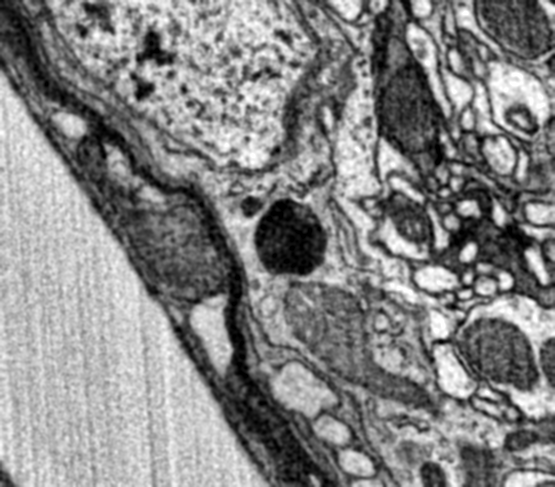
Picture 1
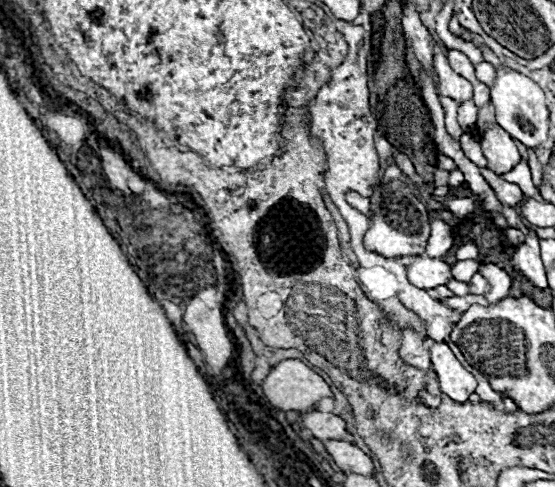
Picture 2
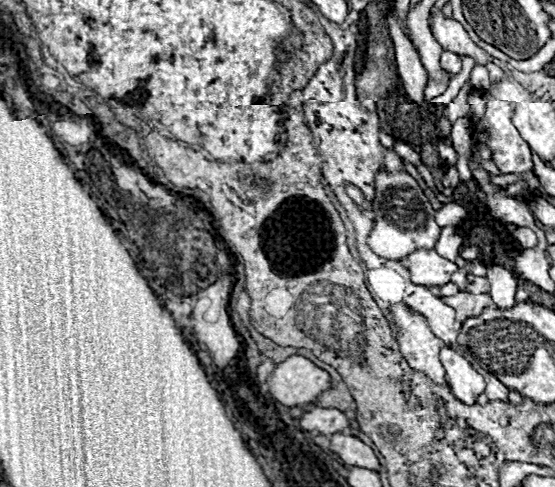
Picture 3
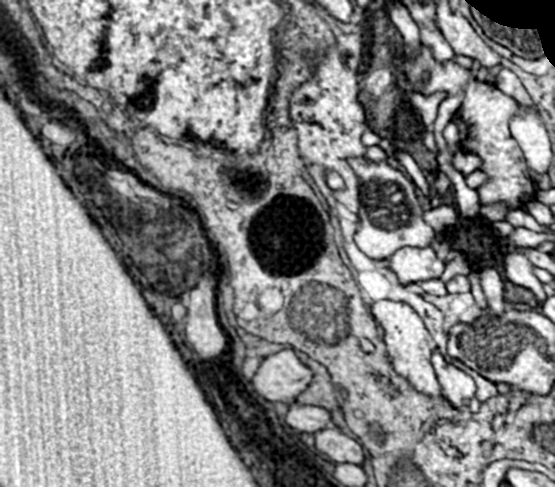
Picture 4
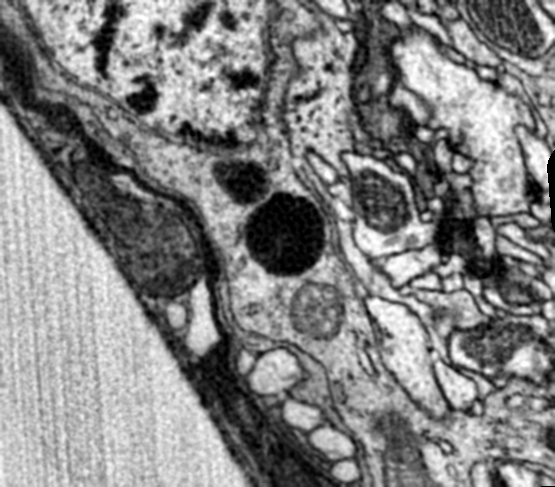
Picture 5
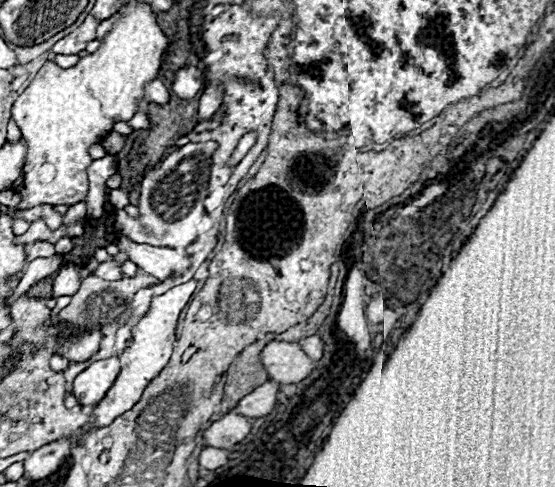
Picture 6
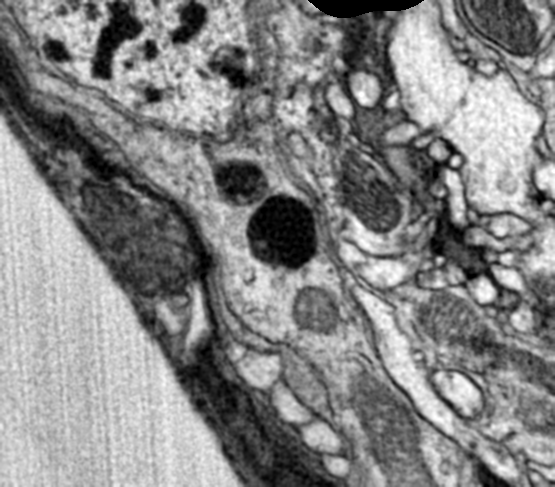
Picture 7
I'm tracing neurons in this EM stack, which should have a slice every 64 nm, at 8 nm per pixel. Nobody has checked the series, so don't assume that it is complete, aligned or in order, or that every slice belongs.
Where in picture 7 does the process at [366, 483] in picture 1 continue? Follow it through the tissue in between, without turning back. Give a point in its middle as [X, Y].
[338, 465]

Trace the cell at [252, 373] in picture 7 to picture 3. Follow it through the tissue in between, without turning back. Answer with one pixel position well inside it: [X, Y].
[295, 382]

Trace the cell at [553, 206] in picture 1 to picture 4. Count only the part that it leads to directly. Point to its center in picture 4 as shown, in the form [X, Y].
[543, 213]

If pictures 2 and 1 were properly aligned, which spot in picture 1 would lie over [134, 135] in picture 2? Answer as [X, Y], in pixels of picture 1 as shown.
[134, 135]

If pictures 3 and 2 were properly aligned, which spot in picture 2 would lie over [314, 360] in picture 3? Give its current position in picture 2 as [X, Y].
[305, 360]

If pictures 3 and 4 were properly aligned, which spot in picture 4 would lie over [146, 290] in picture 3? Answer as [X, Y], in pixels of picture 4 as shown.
[137, 290]

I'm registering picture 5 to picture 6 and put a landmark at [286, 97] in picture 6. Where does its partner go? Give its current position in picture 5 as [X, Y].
[267, 107]

